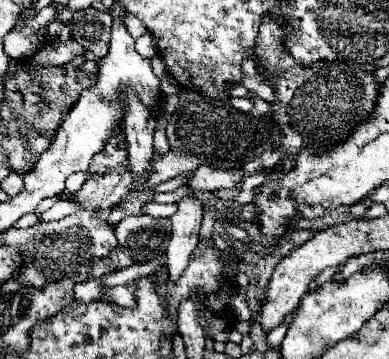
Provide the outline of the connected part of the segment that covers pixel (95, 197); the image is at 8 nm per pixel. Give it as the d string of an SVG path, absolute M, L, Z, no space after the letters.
M112 171L104 177L96 179L86 179L84 185L76 193L68 193L66 189L58 193L56 197L78 203L86 211L104 211L110 209L112 205L120 203L122 197L130 191L130 185L136 181L136 175L132 171L126 171L124 175Z

